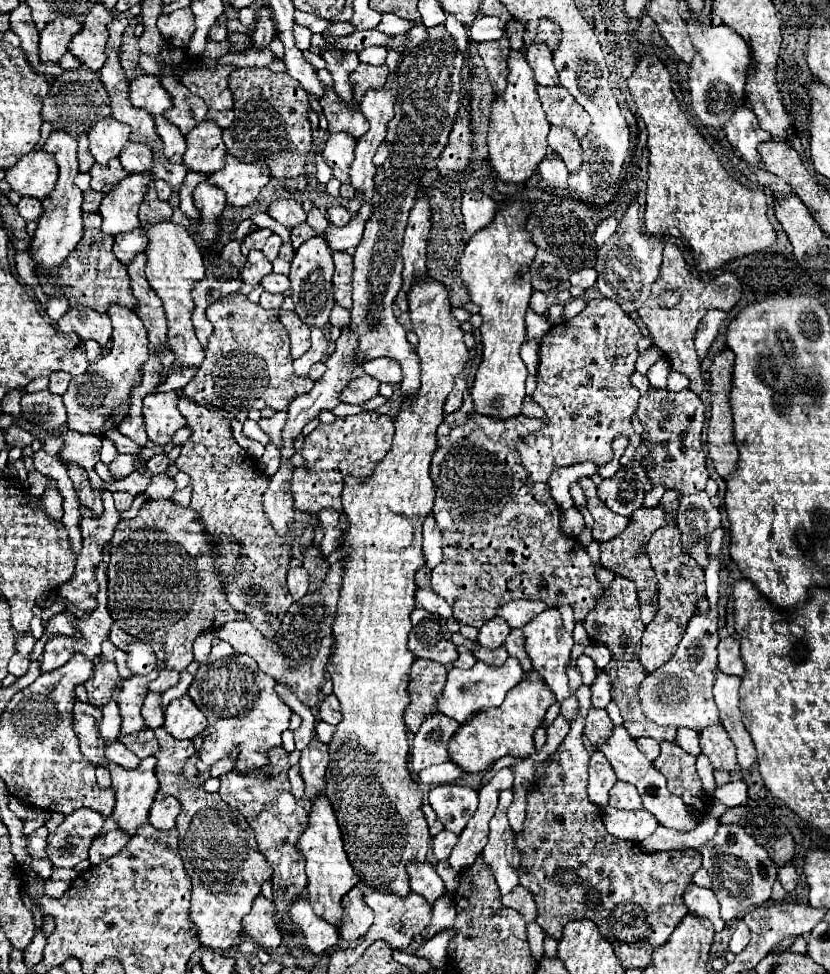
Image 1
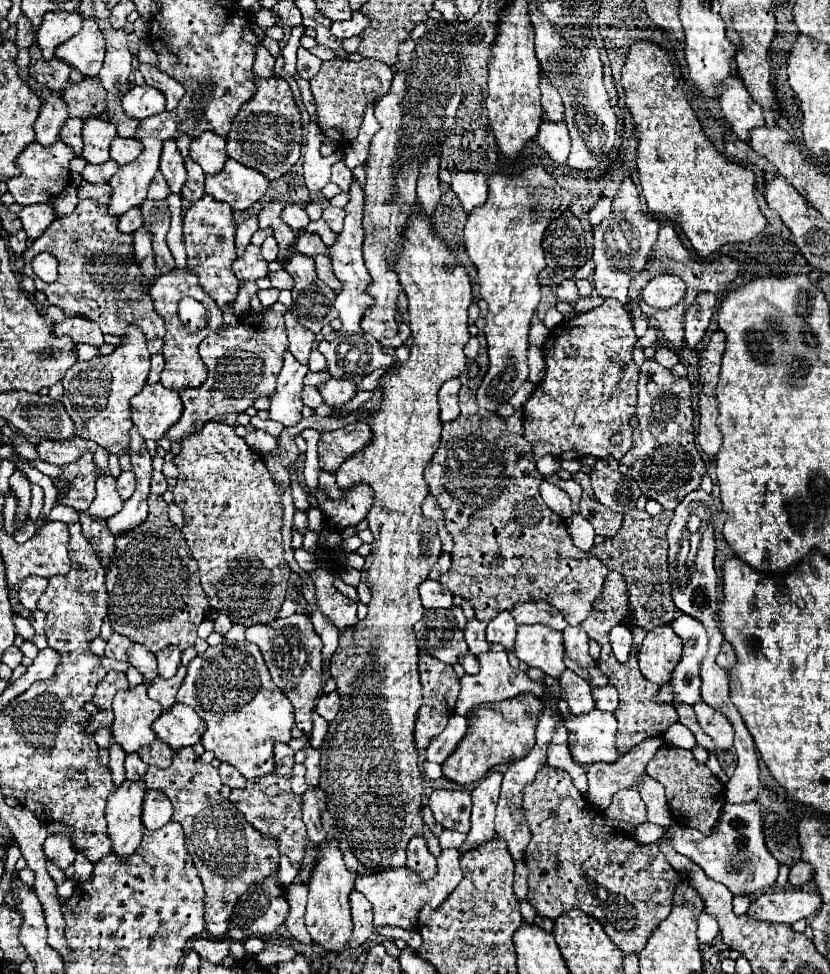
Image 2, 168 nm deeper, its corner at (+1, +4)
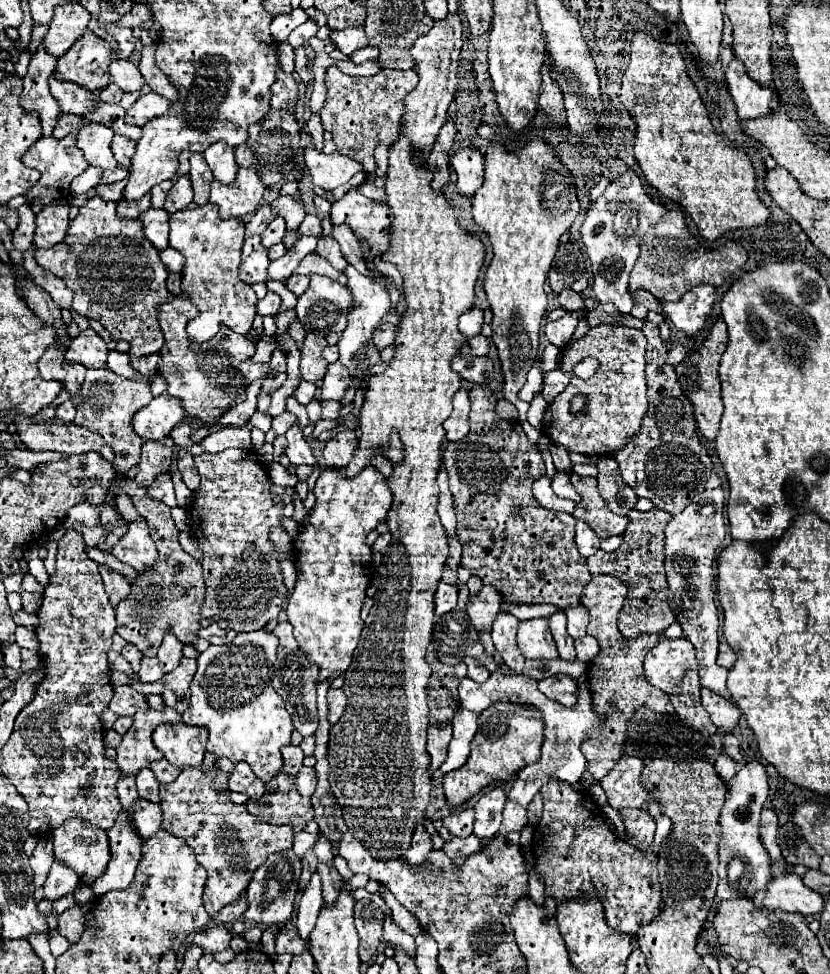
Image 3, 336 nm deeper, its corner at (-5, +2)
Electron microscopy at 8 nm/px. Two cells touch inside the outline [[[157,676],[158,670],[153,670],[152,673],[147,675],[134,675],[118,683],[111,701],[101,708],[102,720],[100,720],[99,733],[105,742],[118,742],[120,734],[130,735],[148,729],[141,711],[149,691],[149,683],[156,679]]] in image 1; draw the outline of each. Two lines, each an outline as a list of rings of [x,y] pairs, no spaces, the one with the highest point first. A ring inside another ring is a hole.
[[[153,670],[147,675],[134,675],[122,680],[120,695],[116,698],[122,719],[120,734],[130,735],[148,729],[141,711],[149,691],[149,683],[157,676],[158,670]]]
[[[122,682],[118,683],[114,695],[109,703],[101,708],[102,720],[100,720],[99,733],[107,743],[118,742],[121,730],[121,715],[116,698],[120,695]]]

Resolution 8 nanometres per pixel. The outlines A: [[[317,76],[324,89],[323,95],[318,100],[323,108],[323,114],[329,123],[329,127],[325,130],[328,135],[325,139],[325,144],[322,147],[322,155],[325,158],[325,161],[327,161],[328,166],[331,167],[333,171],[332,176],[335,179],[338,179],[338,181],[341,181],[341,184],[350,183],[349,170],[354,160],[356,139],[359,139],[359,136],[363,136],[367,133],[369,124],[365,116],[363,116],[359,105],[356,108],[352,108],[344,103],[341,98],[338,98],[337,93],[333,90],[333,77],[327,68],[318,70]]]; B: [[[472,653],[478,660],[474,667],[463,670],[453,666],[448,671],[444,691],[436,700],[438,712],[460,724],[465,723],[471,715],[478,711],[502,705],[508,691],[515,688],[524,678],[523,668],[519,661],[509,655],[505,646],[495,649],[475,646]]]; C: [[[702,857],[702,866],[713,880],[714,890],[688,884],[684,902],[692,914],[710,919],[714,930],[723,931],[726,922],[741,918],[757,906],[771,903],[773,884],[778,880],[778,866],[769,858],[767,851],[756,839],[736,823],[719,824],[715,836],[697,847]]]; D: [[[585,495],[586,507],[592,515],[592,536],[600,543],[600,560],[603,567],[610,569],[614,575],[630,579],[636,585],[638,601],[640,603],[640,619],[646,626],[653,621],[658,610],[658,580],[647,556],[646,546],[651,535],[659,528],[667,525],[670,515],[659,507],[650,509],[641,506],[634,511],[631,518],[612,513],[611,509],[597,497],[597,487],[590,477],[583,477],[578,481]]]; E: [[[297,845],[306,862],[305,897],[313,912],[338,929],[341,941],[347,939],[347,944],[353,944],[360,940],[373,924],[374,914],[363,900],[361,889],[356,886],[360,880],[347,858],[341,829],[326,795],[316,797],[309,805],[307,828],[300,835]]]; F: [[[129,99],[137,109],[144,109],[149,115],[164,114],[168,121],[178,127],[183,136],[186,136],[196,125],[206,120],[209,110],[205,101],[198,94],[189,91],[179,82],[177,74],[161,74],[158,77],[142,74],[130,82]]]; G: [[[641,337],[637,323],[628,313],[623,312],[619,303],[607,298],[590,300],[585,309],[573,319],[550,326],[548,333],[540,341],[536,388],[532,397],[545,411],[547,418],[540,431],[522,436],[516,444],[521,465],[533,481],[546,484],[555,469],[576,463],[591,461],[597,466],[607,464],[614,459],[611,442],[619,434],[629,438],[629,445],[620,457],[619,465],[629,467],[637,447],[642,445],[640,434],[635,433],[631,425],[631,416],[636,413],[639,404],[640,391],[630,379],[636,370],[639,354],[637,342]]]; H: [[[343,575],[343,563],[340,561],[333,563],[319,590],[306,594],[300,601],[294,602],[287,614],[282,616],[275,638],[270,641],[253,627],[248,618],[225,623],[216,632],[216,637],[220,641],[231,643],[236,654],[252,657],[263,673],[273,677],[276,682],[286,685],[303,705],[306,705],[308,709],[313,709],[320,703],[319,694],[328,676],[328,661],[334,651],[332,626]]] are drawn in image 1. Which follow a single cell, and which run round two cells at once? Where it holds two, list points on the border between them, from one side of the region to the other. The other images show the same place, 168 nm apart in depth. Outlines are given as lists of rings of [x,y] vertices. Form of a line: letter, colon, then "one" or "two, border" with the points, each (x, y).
A: two, border (328, 134), (333, 131), (344, 131), (348, 132), (355, 139)
B: two, border (509, 655), (499, 666), (490, 666), (482, 660), (478, 660)
C: two, border (714, 890), (714, 895), (719, 903), (720, 916), (725, 922)
D: two, border (629, 518), (626, 526), (618, 534), (600, 543)
E: two, border (355, 886), (340, 901), (342, 912), (339, 929)
F: two, border (159, 76), (159, 84), (170, 96), (172, 102), (172, 105), (164, 114)
G: one
H: one

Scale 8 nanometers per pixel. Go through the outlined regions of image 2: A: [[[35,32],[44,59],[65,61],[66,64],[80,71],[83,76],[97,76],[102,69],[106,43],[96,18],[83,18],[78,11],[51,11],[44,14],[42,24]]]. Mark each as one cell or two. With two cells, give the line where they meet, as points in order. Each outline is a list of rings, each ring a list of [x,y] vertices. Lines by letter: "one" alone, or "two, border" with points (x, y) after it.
A: two, border (83, 18), (81, 27), (54, 51), (55, 58)

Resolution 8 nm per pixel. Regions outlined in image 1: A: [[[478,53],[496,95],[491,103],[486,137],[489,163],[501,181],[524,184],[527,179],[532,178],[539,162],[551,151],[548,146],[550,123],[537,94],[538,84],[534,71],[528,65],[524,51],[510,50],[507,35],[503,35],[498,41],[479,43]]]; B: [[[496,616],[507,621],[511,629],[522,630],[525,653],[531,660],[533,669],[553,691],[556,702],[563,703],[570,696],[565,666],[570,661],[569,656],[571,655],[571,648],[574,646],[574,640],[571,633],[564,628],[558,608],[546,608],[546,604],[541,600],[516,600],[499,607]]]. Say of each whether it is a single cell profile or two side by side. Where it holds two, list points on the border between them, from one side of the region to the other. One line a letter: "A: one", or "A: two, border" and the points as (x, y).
A: two, border (509, 49), (505, 64), (508, 71), (505, 79), (505, 88), (496, 96)
B: two, border (546, 609), (537, 614), (522, 630)

